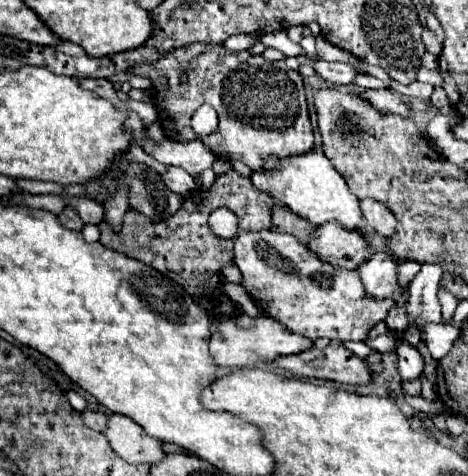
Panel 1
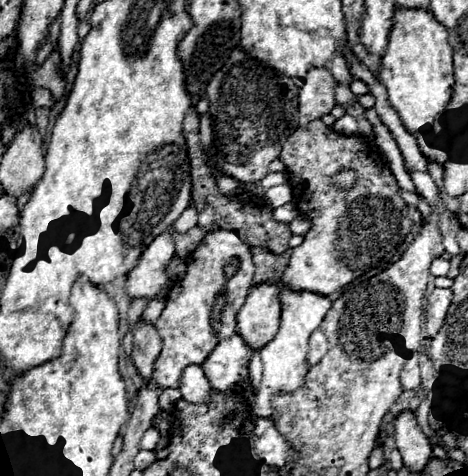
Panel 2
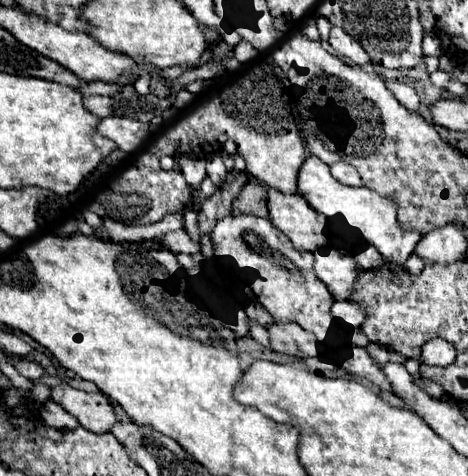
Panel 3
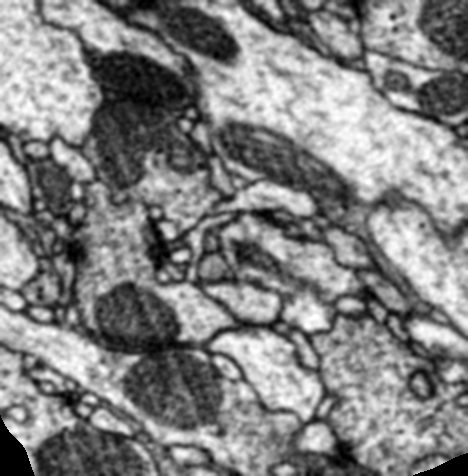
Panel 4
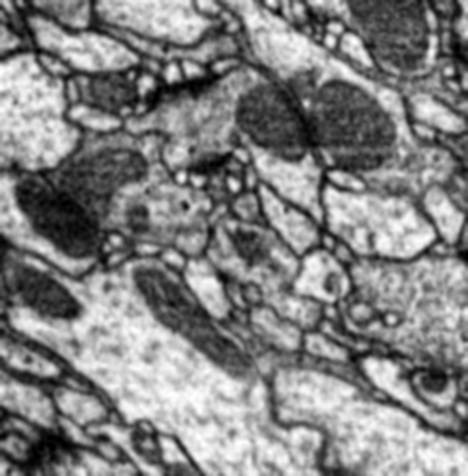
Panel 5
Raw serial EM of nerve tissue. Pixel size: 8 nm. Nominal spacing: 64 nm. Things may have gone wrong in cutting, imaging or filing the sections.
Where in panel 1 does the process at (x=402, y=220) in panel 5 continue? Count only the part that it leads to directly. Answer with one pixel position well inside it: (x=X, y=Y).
(x=309, y=185)

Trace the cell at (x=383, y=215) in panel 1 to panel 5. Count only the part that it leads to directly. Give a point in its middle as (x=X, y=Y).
(x=340, y=178)

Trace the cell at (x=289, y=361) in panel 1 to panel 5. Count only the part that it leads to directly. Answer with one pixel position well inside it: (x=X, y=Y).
(x=285, y=336)

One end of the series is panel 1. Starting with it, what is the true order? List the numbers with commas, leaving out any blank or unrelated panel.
1, 2, 3, 4, 5

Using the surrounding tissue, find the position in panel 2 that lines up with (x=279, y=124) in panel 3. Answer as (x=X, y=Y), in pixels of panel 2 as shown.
(x=346, y=265)

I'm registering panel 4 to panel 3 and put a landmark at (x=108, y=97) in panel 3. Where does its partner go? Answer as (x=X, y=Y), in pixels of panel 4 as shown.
(x=35, y=168)

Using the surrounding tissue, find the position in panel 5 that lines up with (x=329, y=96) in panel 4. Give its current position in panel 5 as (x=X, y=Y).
(x=139, y=381)

